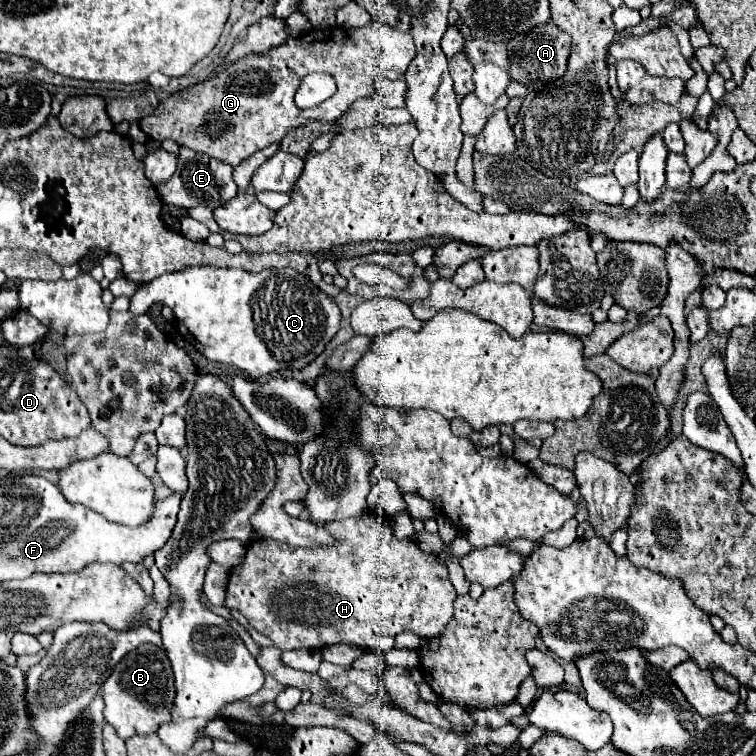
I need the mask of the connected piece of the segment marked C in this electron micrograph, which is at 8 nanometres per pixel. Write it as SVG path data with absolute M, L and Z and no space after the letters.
M186 267L178 273L166 273L164 277L138 285L130 311L137 315L144 314L157 302L168 305L174 311L176 321L184 325L184 329L202 345L202 353L208 359L234 365L240 371L246 371L252 379L280 369L304 369L326 349L340 329L340 309L336 303L308 277L302 277L302 273L290 267L262 269L258 273L246 273L233 268Z

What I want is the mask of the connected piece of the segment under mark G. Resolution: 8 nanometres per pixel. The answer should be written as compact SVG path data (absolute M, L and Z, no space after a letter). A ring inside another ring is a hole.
M378 21L356 29L312 31L288 39L260 57L240 59L212 81L170 95L152 115L140 119L140 127L154 141L172 139L180 147L206 153L234 167L254 151L280 143L290 129L304 125L308 119L328 123L340 119L356 99L370 97L376 91L378 77L402 79L414 57L416 47L412 37ZM314 71L332 75L338 89L322 105L298 109L294 95L300 81Z

